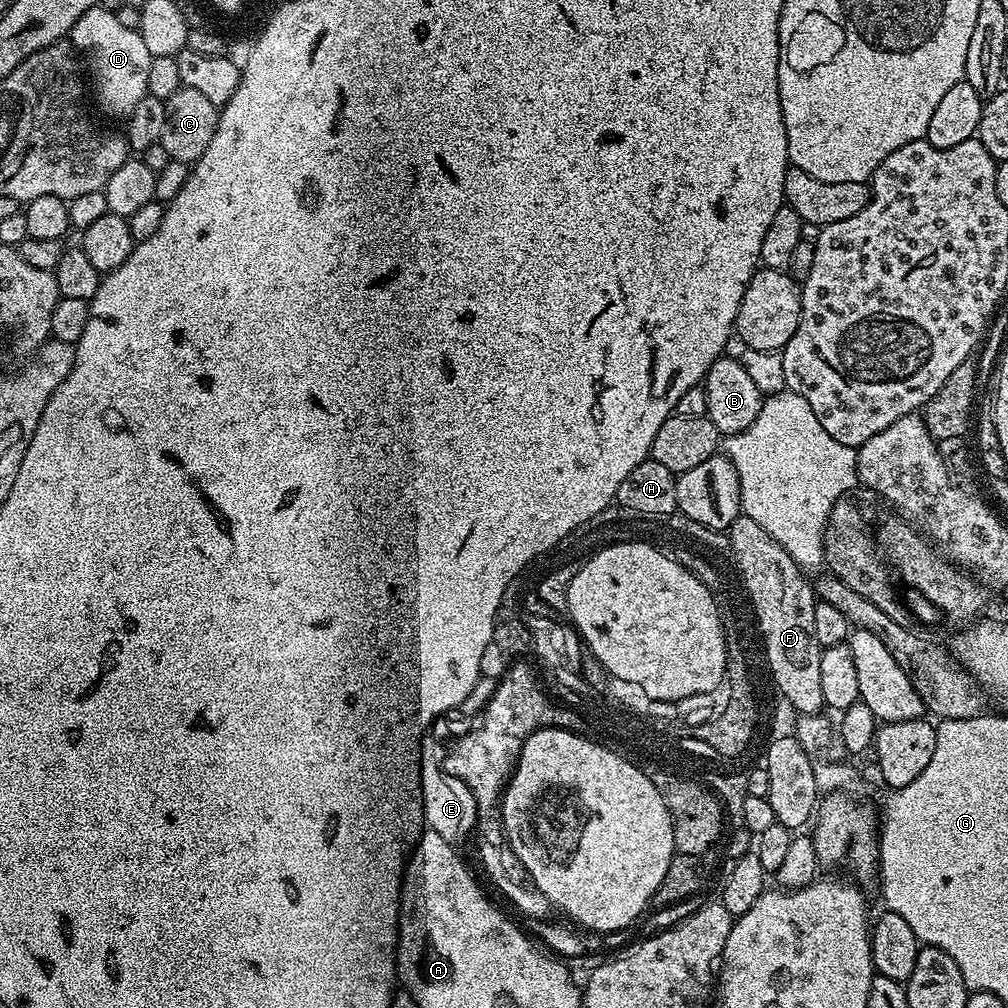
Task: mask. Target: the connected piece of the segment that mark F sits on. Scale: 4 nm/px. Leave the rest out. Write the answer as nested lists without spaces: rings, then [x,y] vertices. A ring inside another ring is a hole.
[[[743,514],[737,516],[732,527],[727,529],[726,535],[732,543],[742,588],[751,598],[758,631],[767,635],[768,652],[771,652],[772,666],[775,669],[776,679],[780,681],[780,687],[791,696],[797,713],[819,713],[825,707],[825,703],[822,698],[822,677],[818,670],[822,649],[818,638],[814,638],[814,606],[818,603],[818,597],[813,585],[810,580],[808,584],[807,578],[804,577],[807,575],[794,562],[794,558],[790,558],[790,554],[786,554],[786,550],[782,550],[782,546],[778,546],[778,542],[774,542],[774,538],[770,538],[770,534],[766,534],[766,530],[762,530],[762,526],[754,522],[754,518]]]

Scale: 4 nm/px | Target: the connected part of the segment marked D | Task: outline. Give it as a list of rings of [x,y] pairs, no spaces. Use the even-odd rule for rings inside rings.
[[[97,6],[86,10],[86,14],[82,14],[78,22],[74,22],[70,43],[86,61],[91,87],[92,84],[96,87],[97,102],[112,116],[129,116],[134,106],[138,106],[138,102],[142,102],[142,98],[148,95],[146,78],[150,75],[150,62],[153,57],[150,50],[146,50],[146,42],[142,42],[140,31],[130,26],[122,26],[116,14]]]

